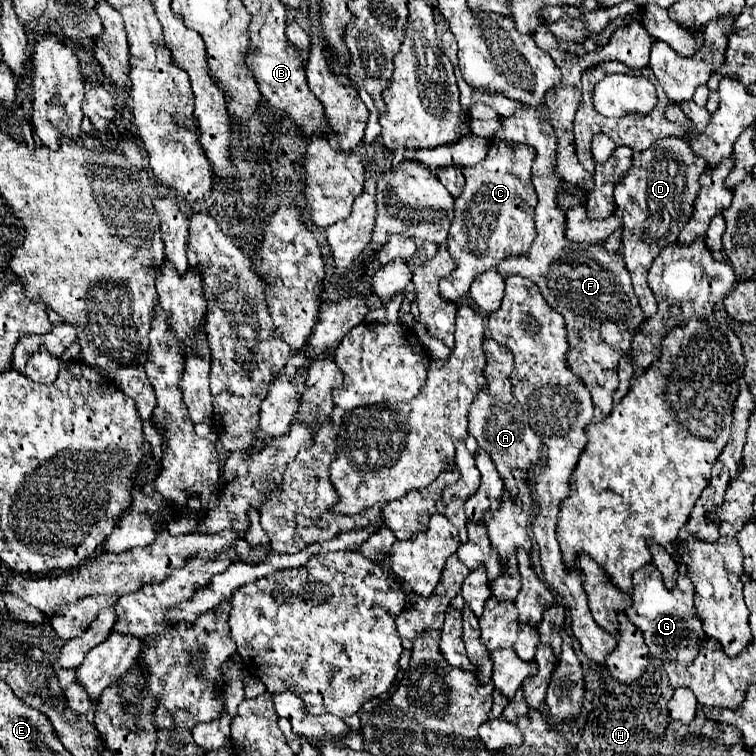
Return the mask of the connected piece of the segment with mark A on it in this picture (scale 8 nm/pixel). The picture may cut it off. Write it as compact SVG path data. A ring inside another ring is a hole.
M491 338L485 340L483 350L487 356L487 364L483 368L483 374L487 378L487 388L479 392L479 396L475 398L475 402L469 408L469 434L475 436L479 448L483 448L491 454L505 486L515 494L517 484L515 484L511 470L519 468L521 472L527 472L529 468L539 466L541 464L541 440L529 428L527 416L511 392L511 378L509 378L513 372L511 350L507 350L507 346L497 344Z

